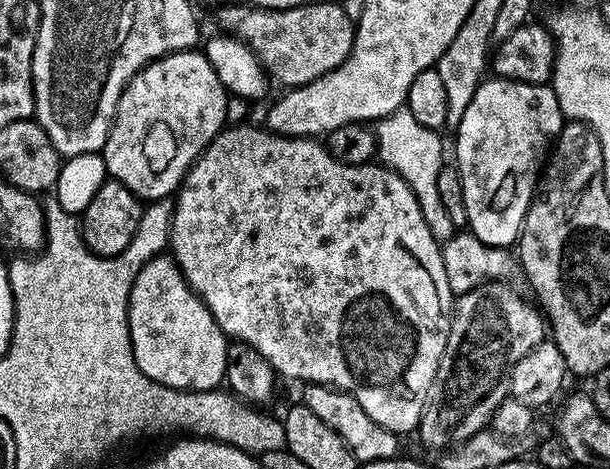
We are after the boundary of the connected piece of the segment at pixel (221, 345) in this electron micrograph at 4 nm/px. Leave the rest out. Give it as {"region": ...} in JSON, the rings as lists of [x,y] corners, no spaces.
{"region":[[[158,256],[141,266],[139,276],[135,276],[135,284],[131,284],[129,297],[129,335],[131,348],[135,356],[135,364],[139,372],[148,374],[157,370],[217,370],[223,372],[227,368],[227,336],[219,328],[215,316],[207,308],[207,304],[189,286],[184,272],[172,256]]]}

